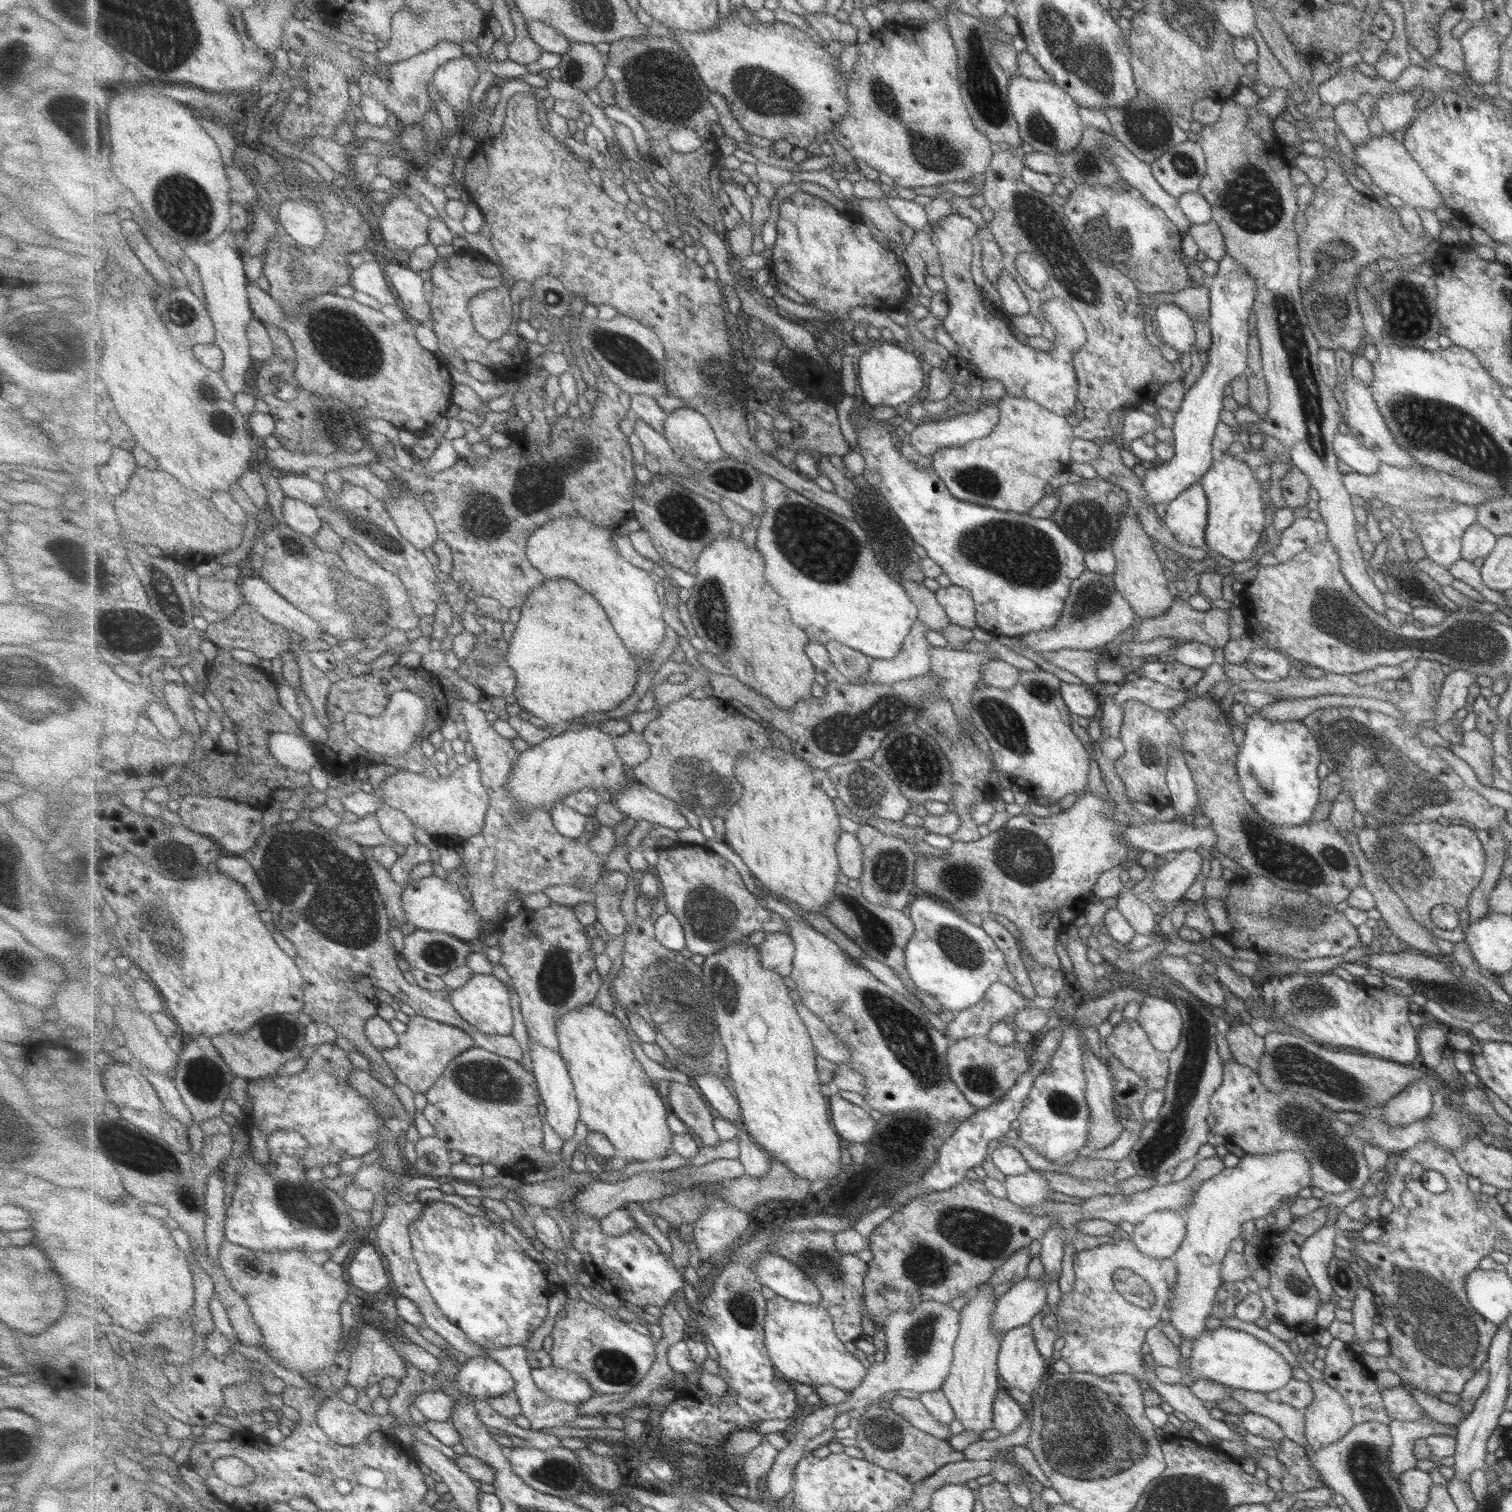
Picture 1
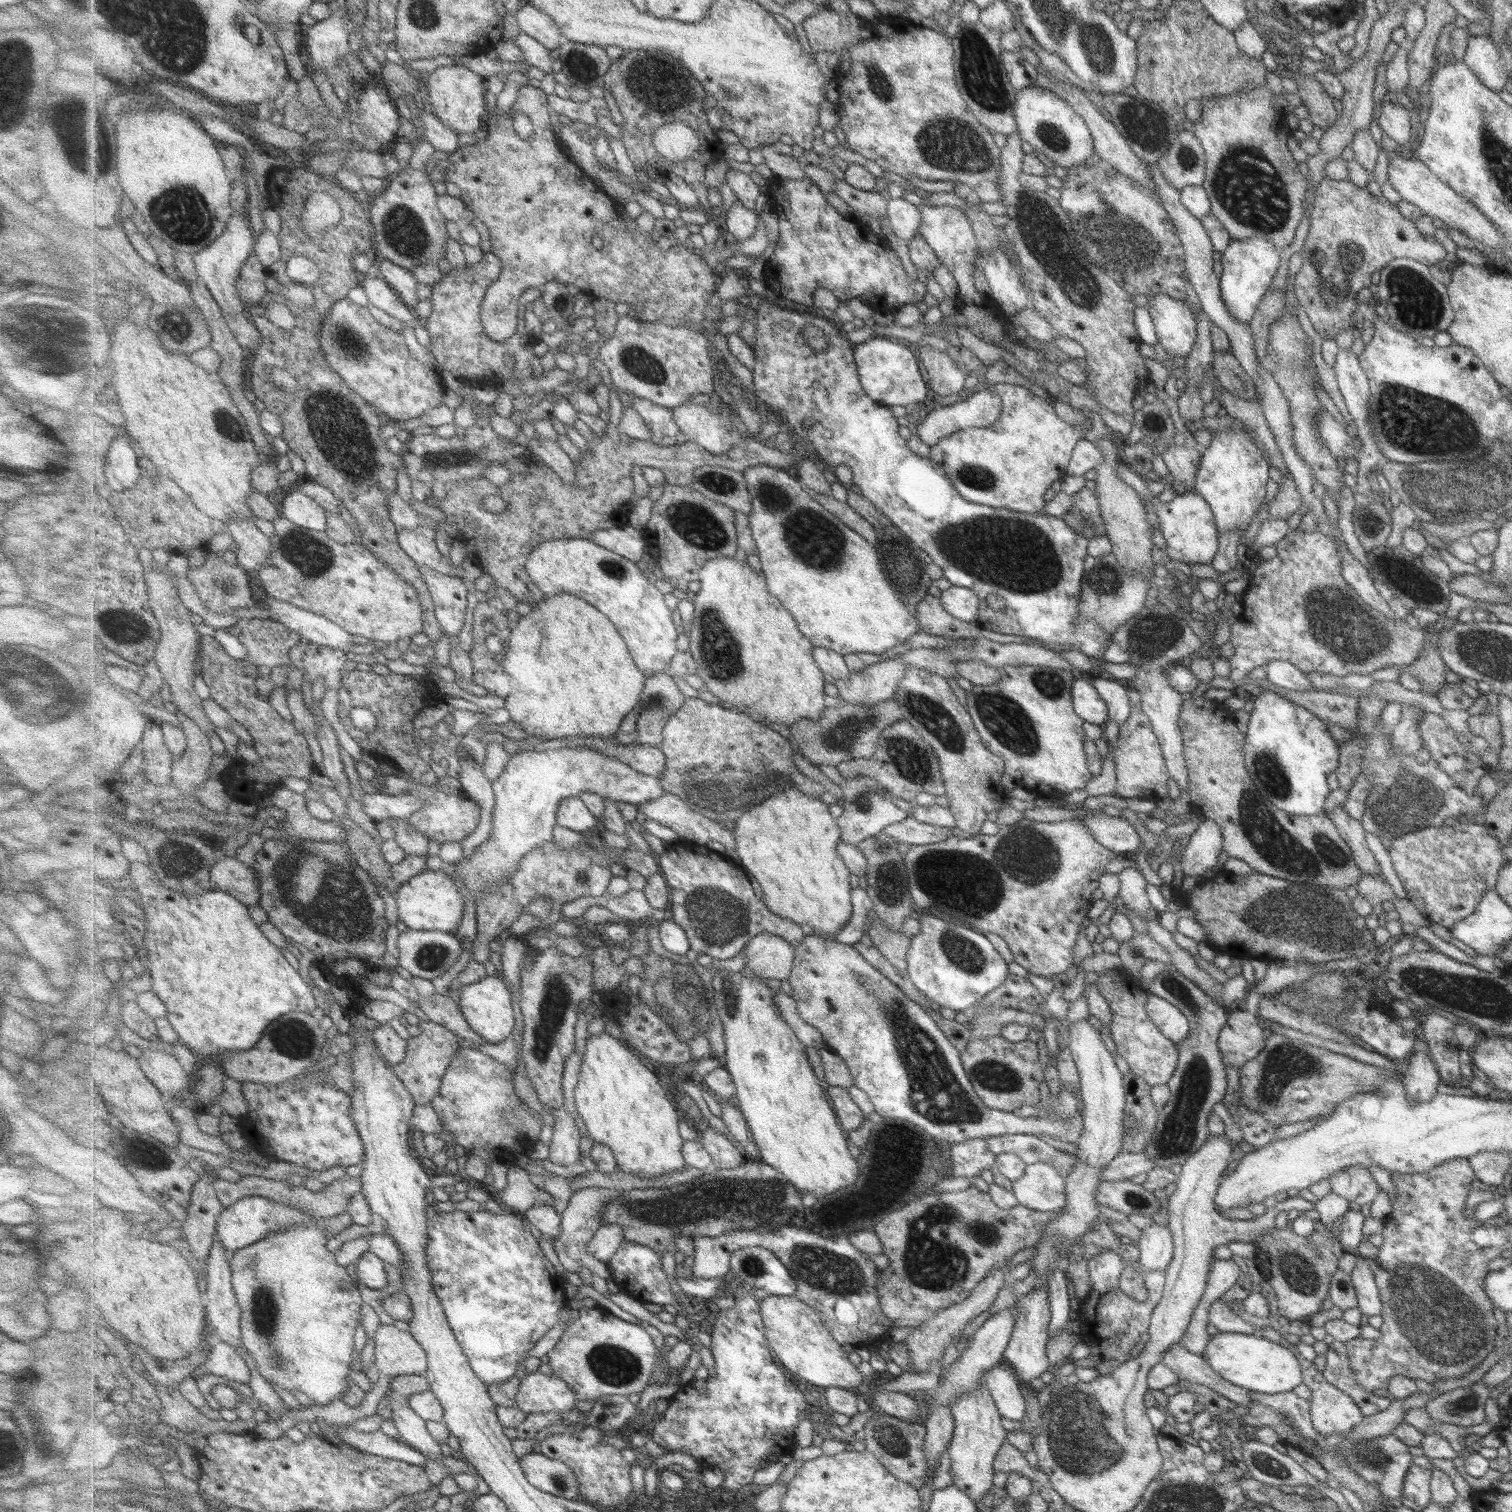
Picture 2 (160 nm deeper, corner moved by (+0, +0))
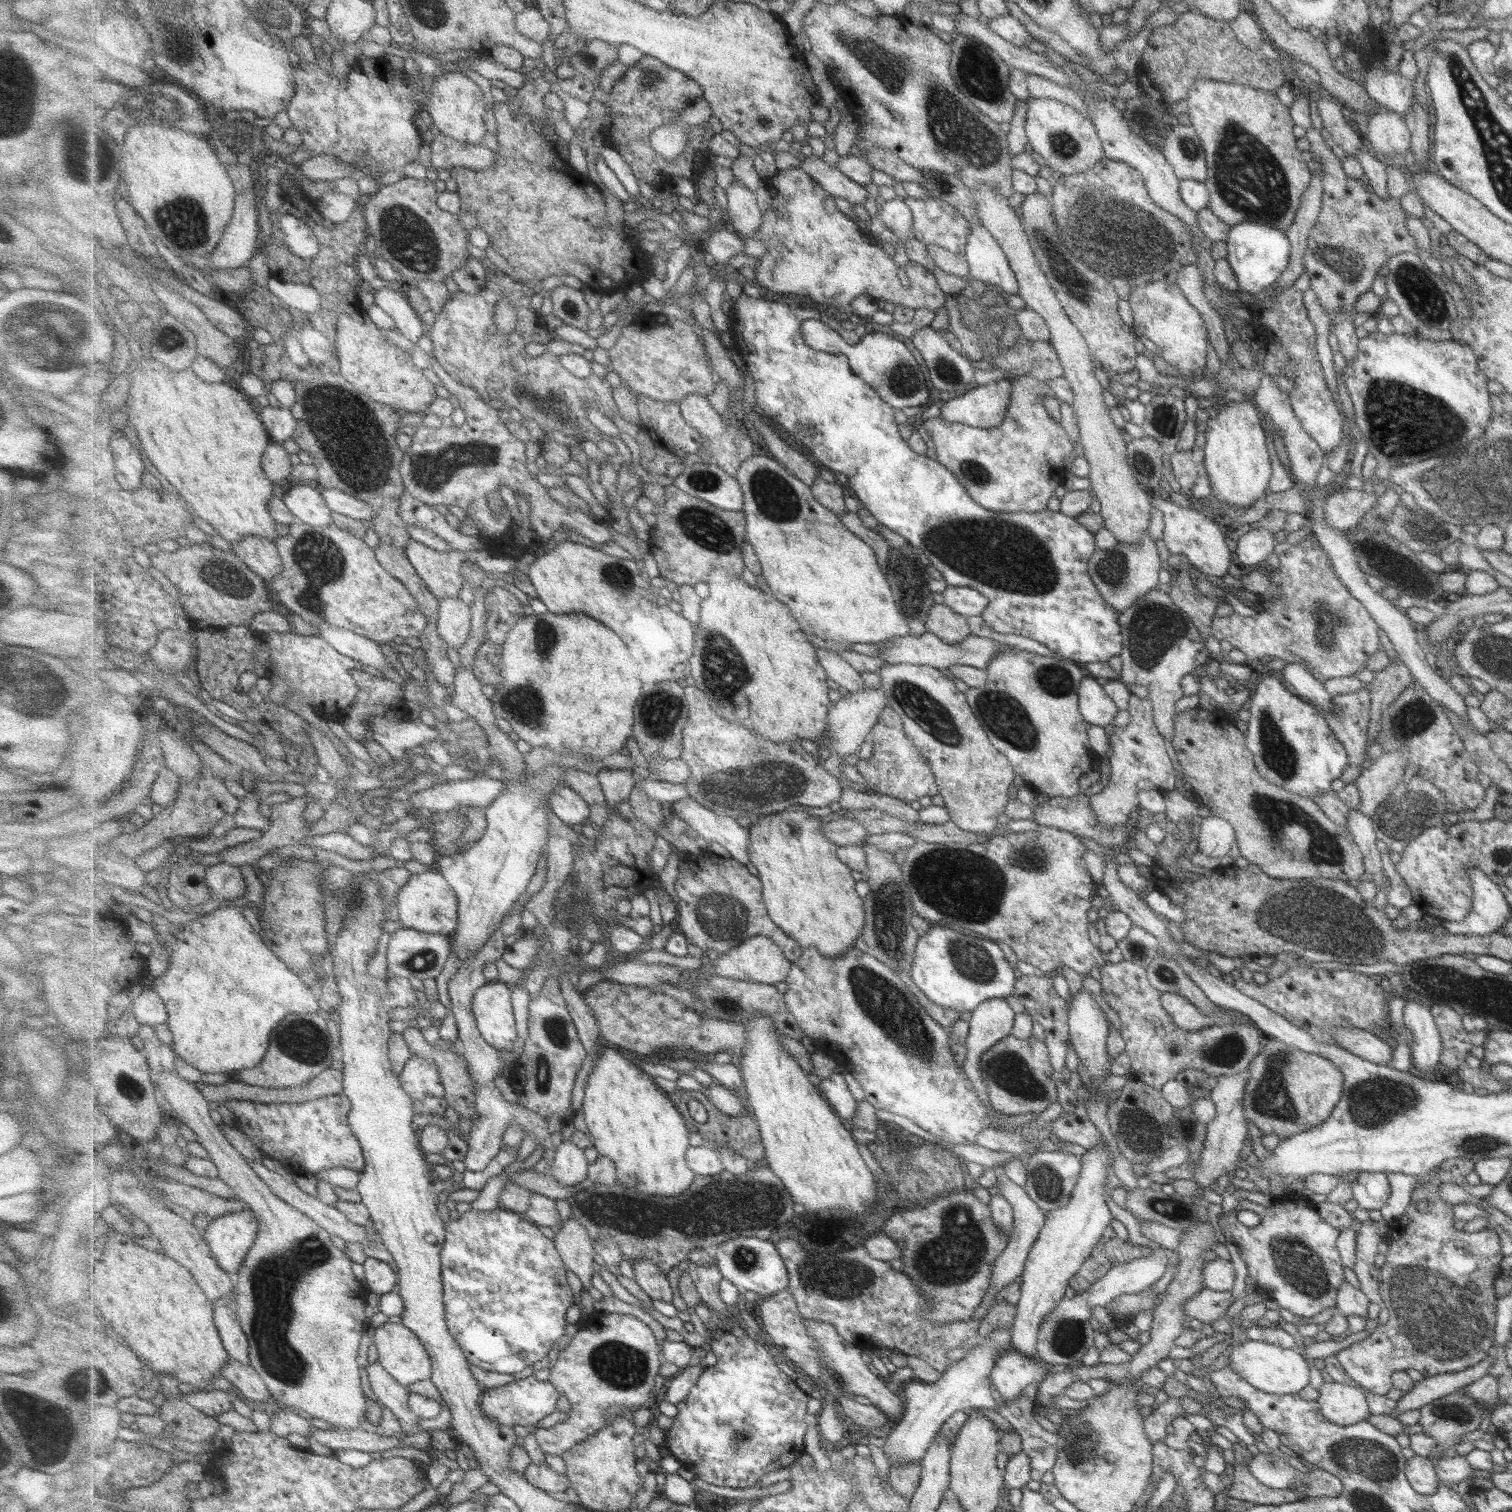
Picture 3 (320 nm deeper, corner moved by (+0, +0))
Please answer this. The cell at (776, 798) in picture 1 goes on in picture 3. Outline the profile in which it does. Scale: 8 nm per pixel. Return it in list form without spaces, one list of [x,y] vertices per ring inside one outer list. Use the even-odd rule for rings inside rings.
[[[801,804],[783,813],[759,816],[753,820],[749,828],[750,859],[762,880],[764,903],[768,908],[768,915],[772,917],[775,924],[797,940],[804,950],[816,948],[829,959],[837,959],[842,954],[847,954],[857,944],[857,940],[864,937],[866,908],[864,899],[860,898],[855,890],[857,882],[853,878],[852,868],[838,857],[839,846],[823,833],[825,823],[821,822],[819,817],[807,814],[805,806]]]

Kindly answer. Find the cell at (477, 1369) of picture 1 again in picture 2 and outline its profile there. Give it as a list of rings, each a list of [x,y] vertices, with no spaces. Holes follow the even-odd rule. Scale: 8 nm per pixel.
[[[486,1210],[477,1212],[435,1212],[429,1219],[428,1263],[435,1293],[444,1305],[445,1316],[457,1340],[468,1356],[472,1369],[488,1385],[504,1383],[517,1374],[520,1362],[535,1344],[559,1322],[559,1312],[566,1307],[565,1281],[557,1268],[543,1254],[531,1226],[520,1214]]]

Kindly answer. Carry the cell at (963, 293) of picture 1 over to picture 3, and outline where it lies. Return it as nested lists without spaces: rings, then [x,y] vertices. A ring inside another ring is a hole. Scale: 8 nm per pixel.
[[[906,197],[913,214],[912,238],[925,245],[936,245],[955,255],[964,255],[973,226],[943,200]]]

